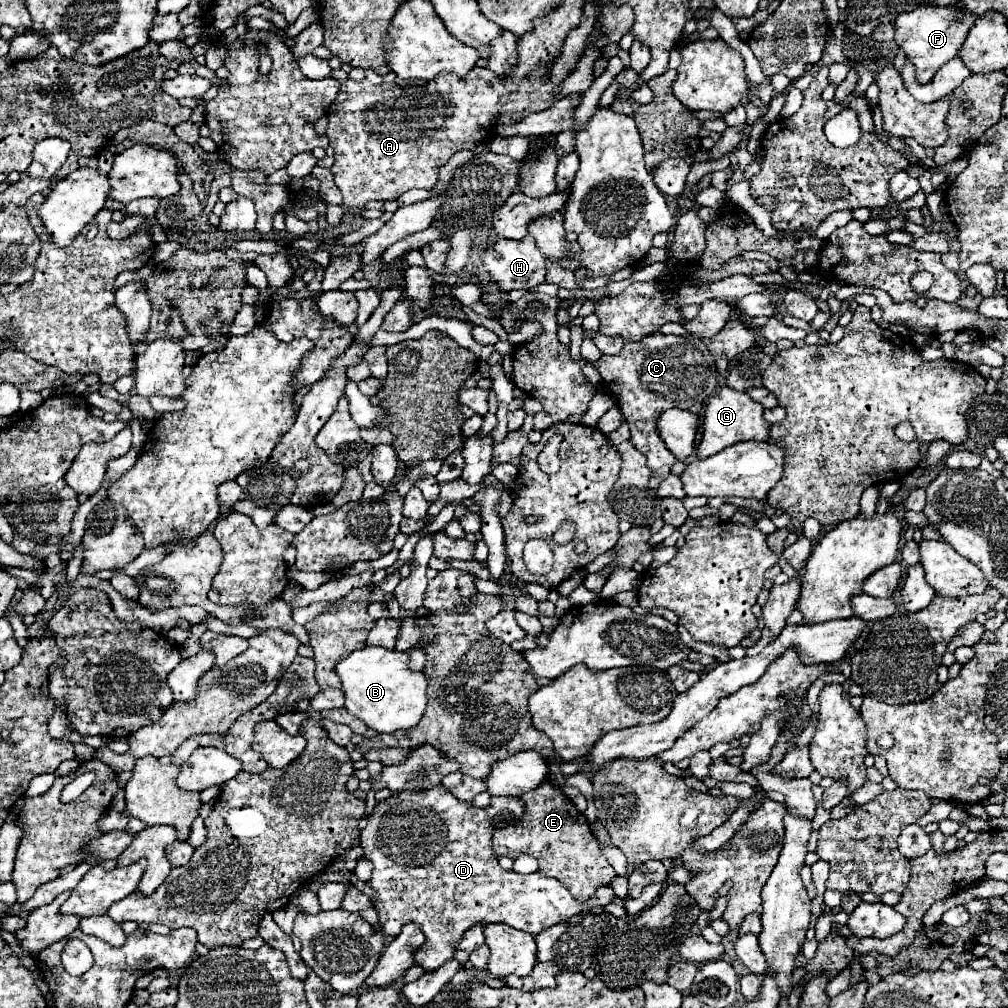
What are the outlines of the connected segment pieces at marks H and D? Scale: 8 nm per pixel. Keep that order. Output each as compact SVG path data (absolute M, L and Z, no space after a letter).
M526 235L522 241L498 239L494 243L494 251L498 257L486 257L484 251L482 259L494 283L504 291L530 289L544 283L546 263L532 235Z
M438 785L430 791L402 791L392 795L386 803L378 803L370 815L368 833L364 837L362 831L360 845L364 849L364 857L374 863L374 871L368 881L368 885L376 891L374 907L382 921L384 933L390 937L396 937L406 923L416 923L422 929L426 941L420 949L416 949L414 955L414 963L422 969L434 971L452 959L460 937L476 923L506 923L514 929L538 935L540 931L562 923L584 909L608 905L616 897L616 893L604 885L588 901L576 901L556 879L544 877L540 873L518 875L514 871L506 871L500 867L492 851L492 835L494 827L486 811L472 805L470 801L458 801L444 785Z

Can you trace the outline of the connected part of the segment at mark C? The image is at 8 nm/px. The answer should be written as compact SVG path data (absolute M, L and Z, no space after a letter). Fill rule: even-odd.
M654 331L636 343L624 343L618 355L602 355L600 361L596 361L596 369L616 397L620 409L624 409L632 433L630 441L648 457L648 467L654 471L652 487L658 487L670 475L676 457L664 447L660 435L656 435L656 419L670 407L692 407L714 395L718 371L712 353L696 337L672 337Z

